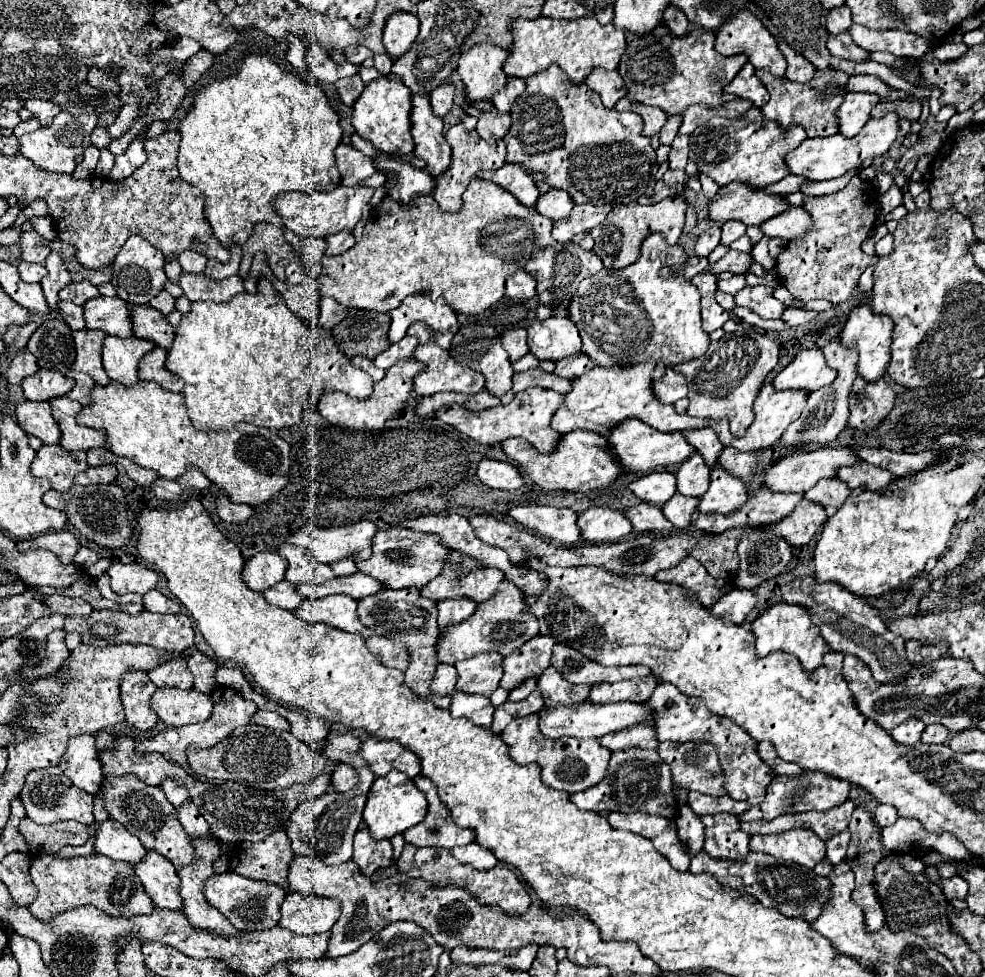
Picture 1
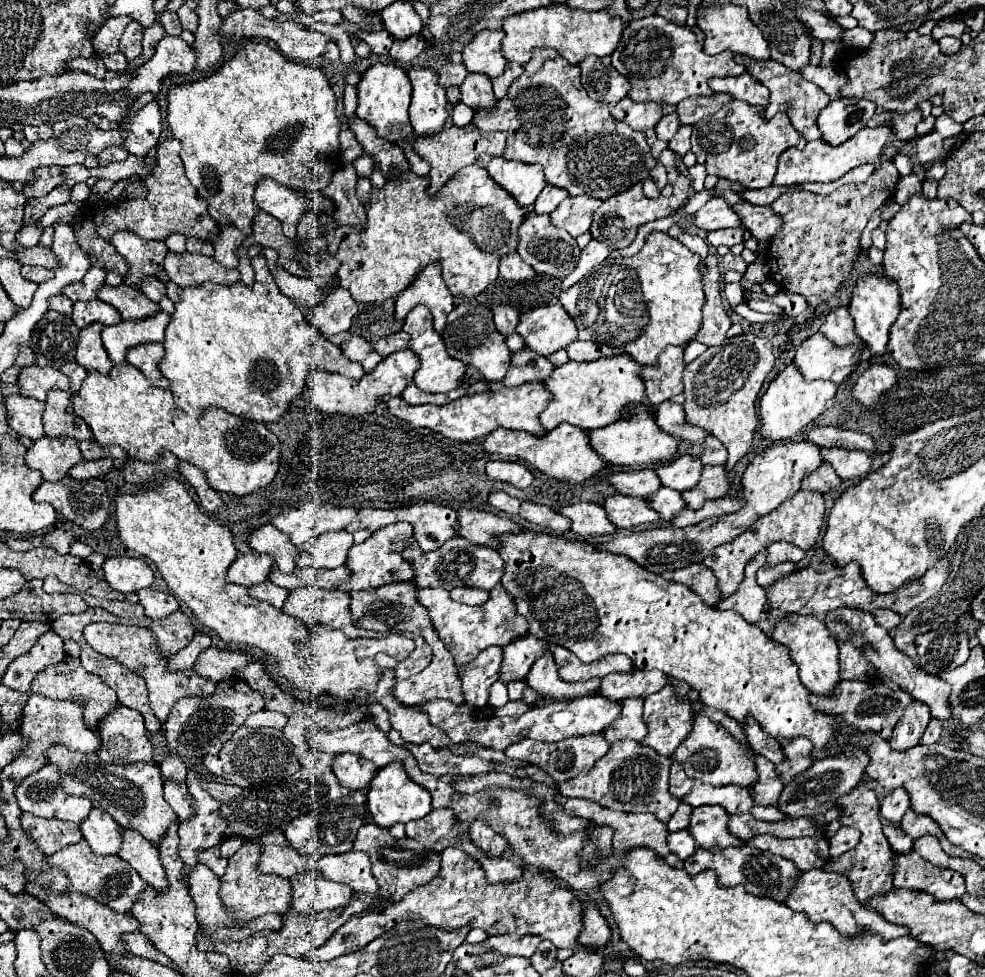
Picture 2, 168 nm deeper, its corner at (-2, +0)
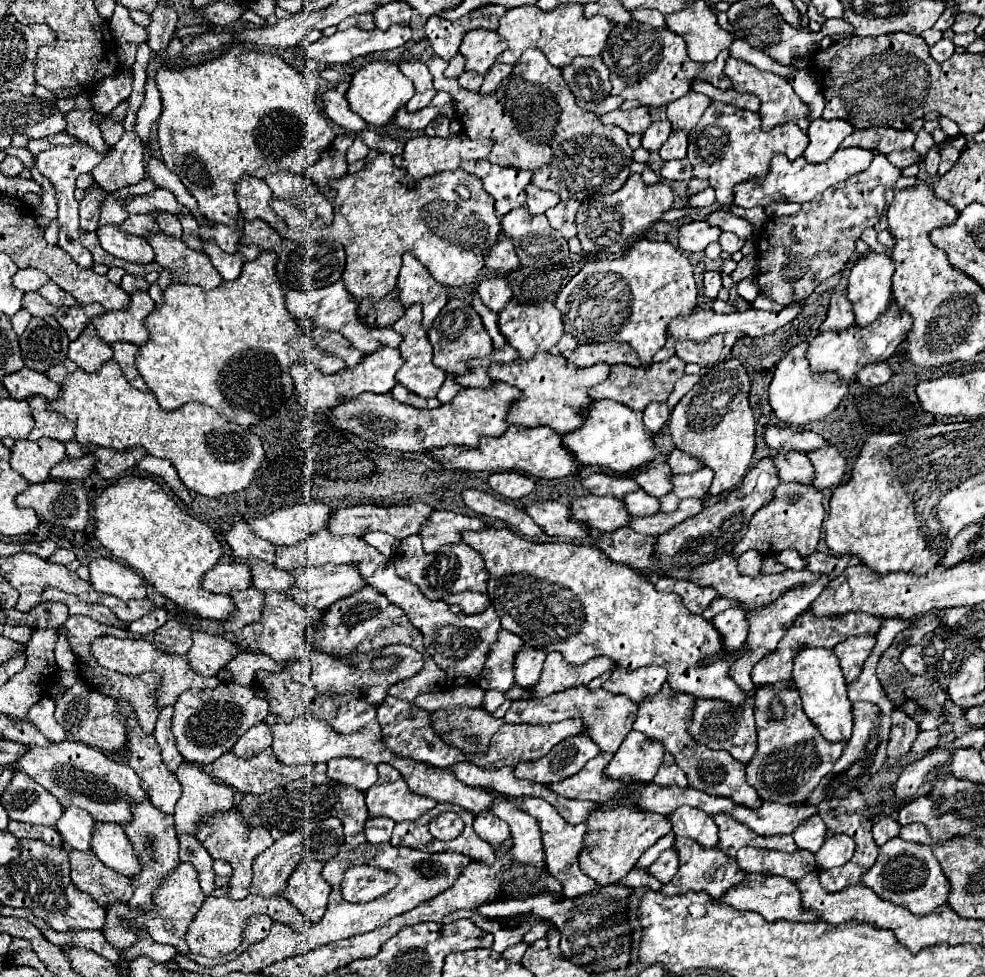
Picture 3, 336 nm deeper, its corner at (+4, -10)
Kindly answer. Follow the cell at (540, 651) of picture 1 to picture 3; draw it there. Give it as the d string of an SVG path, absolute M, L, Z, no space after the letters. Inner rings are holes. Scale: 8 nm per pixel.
M503 629L497 639L497 647L489 651L489 659L485 661L485 667L477 679L477 685L485 691L491 691L491 689L509 691L515 685L513 665L521 647L523 647L521 637Z

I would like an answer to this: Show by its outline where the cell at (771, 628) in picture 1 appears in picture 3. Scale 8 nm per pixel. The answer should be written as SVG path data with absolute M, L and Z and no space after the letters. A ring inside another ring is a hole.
M801 647L793 657L793 683L801 693L803 709L807 717L817 725L821 735L829 741L849 741L853 727L851 701L847 697L847 685L843 671L833 655L833 649L825 647Z

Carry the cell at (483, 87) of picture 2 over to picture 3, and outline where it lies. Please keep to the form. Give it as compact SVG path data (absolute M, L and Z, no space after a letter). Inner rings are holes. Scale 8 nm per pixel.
M465 71L457 81L459 81L459 85L461 85L463 89L467 89L467 91L479 91L479 87L481 87L481 83L483 83L483 77L477 75L475 71Z

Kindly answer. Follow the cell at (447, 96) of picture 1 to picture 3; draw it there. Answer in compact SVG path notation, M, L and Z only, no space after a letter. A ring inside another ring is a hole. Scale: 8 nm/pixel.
M457 53L457 55L449 61L449 67L445 69L445 73L443 73L443 75L445 75L445 77L449 77L449 79L457 79L457 77L465 71L465 69L463 69L463 65L465 65L465 61L463 61L463 59L461 59L461 55Z

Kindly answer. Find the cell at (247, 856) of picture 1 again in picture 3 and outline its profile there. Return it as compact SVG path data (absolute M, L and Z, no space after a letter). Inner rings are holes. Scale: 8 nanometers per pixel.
M249 895L241 901L235 901L231 897L207 897L187 931L187 945L191 953L205 955L205 957L221 957L235 951L241 945L245 923L253 915L269 915L273 921L285 923L297 931L305 931L305 927L309 925L309 921L283 895L271 895L271 897Z

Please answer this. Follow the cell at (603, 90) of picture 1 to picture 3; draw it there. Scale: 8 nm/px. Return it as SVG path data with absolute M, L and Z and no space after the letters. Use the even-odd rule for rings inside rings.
M577 57L569 67L563 67L561 71L581 109L601 117L621 107L621 99L611 95L609 69L601 61L601 57Z

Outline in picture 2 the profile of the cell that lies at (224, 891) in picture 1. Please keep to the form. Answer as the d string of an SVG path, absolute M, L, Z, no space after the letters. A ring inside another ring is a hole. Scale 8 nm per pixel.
M201 863L189 873L189 895L197 905L195 915L197 915L201 935L209 935L213 941L243 941L251 933L259 933L259 931L265 931L265 929L277 931L281 927L281 915L263 915L257 921L251 921L249 925L243 925L243 929L241 927L229 927L229 921L225 921L225 907L219 899L219 887L221 887L221 879L215 877L215 873L211 873Z

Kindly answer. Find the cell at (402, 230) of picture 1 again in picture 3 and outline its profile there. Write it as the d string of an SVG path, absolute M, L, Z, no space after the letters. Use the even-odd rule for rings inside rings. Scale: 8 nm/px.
M381 153L373 161L367 161L359 173L337 179L337 183L333 183L337 197L333 203L335 221L331 227L323 225L315 215L299 211L277 197L273 197L271 203L289 227L289 241L299 239L301 225L313 225L321 239L343 245L347 263L341 281L357 303L363 299L379 301L395 289L401 257L405 253L417 257L445 287L465 287L475 283L485 267L485 257L497 245L501 235L493 197L483 189L481 179L457 169L423 179L417 187L407 187L403 177L405 171L393 165L391 155ZM459 185L465 185L471 191L469 201L463 201L455 191Z

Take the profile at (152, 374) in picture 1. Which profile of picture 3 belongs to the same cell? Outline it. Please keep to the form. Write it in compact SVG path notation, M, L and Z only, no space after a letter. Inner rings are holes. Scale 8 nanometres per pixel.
M113 343L111 349L113 349L113 359L119 363L125 379L127 379L135 389L139 389L139 391L149 391L147 383L143 381L143 377L141 377L139 371L137 371L137 365L135 365L139 347L137 347L137 345L131 345L131 343Z

